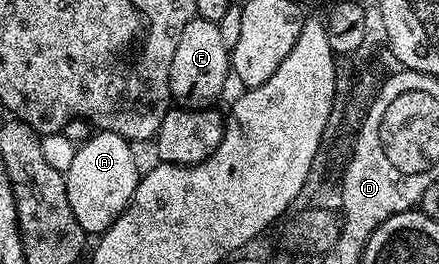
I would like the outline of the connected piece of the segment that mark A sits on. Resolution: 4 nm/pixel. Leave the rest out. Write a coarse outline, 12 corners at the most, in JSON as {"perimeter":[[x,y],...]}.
{"perimeter":[[92,133],[65,167],[87,236],[109,229],[141,177],[126,138]]}

